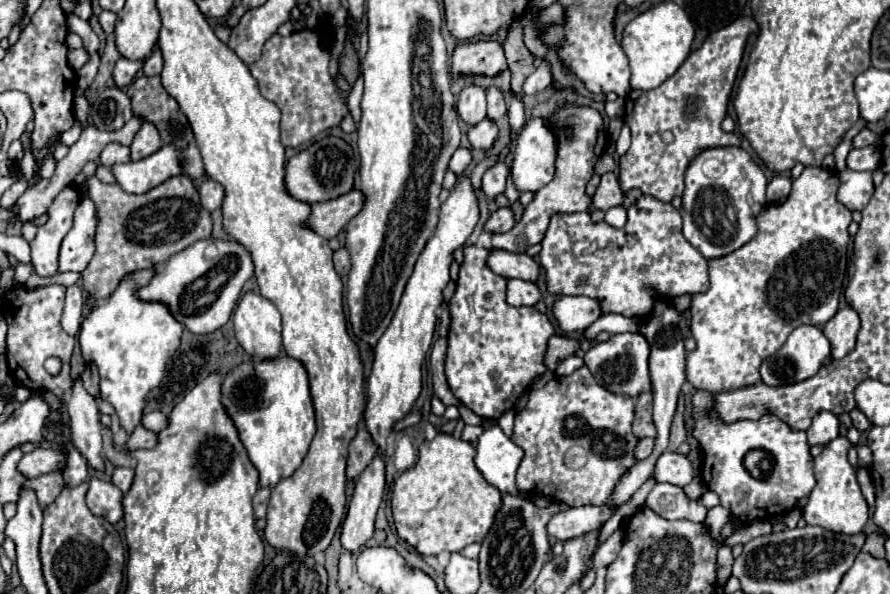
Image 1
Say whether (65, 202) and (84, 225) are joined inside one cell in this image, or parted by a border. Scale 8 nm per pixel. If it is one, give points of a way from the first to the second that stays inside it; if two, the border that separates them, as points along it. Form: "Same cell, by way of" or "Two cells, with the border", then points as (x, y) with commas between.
Two cells, with the border (59, 273), (58, 257), (60, 247), (63, 238), (73, 227), (74, 213), (79, 207), (82, 194)

